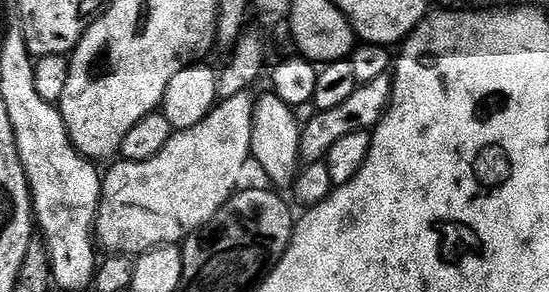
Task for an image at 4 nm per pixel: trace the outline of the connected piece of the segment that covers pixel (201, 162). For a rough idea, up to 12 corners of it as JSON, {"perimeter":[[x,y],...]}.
{"perimeter":[[256,97],[103,174],[94,237],[180,245],[229,204]]}

